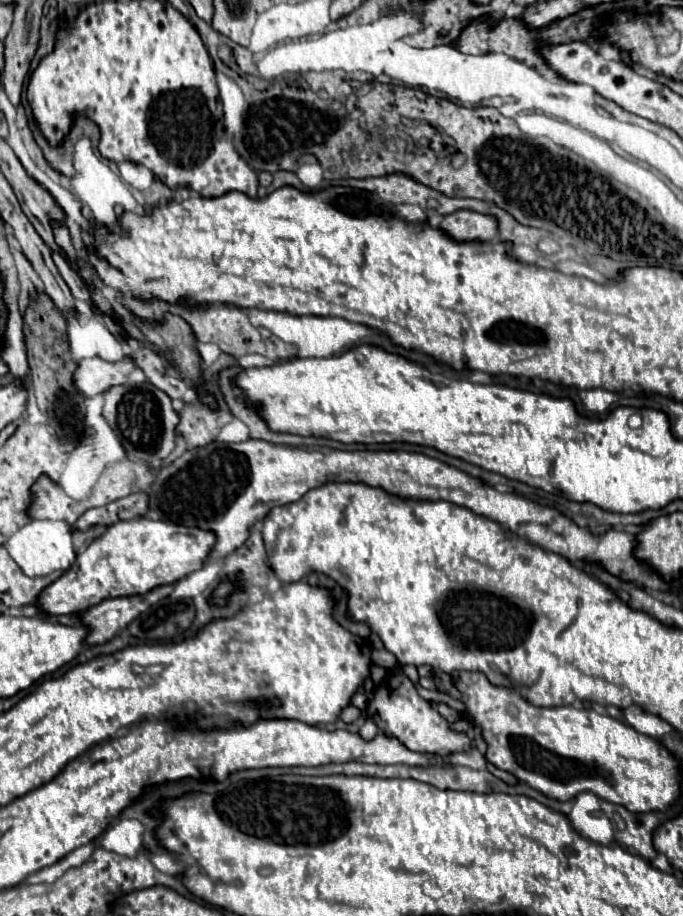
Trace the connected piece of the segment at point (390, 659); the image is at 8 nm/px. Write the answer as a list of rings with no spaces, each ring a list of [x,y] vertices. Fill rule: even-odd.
[[[386,649],[372,651],[372,661],[374,661],[376,665],[380,665],[380,667],[386,667],[386,669],[392,669],[392,667],[398,665],[396,657],[394,657],[390,651],[386,651]]]

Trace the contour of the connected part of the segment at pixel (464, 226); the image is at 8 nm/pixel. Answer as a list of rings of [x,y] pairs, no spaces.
[[[456,211],[444,217],[440,229],[454,241],[492,241],[498,237],[494,217],[486,217],[474,211]]]

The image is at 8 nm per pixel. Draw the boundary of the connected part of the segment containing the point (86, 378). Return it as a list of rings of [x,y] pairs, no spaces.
[[[98,357],[82,359],[74,371],[74,387],[78,389],[78,393],[90,399],[106,393],[112,387],[124,385],[128,373],[134,367],[136,365],[130,359],[126,359],[124,363],[110,363]]]

